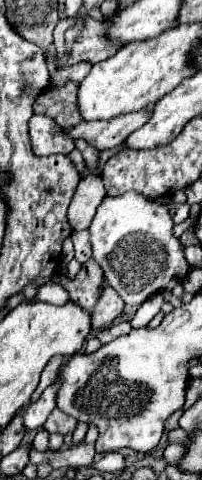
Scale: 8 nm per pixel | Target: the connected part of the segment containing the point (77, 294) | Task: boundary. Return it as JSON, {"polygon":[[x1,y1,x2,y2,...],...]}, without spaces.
{"polygon":[[89,259,87,263,81,265,81,271,77,273,75,279,55,275,53,281,63,285,69,291,73,303,77,303,79,307,83,307,85,311,91,313,93,305,97,303,97,297,99,297,99,287,103,283,103,273,101,273,101,267,97,267,97,263]]}

